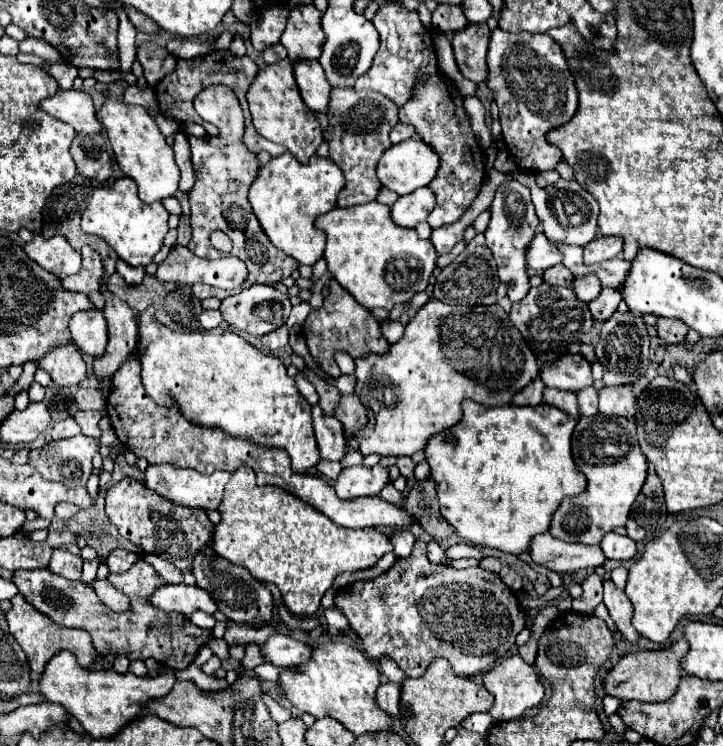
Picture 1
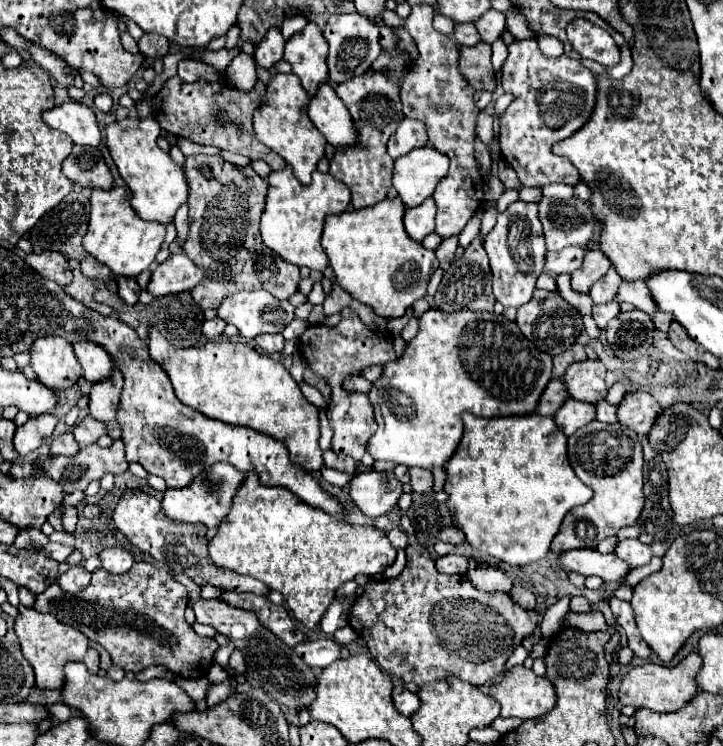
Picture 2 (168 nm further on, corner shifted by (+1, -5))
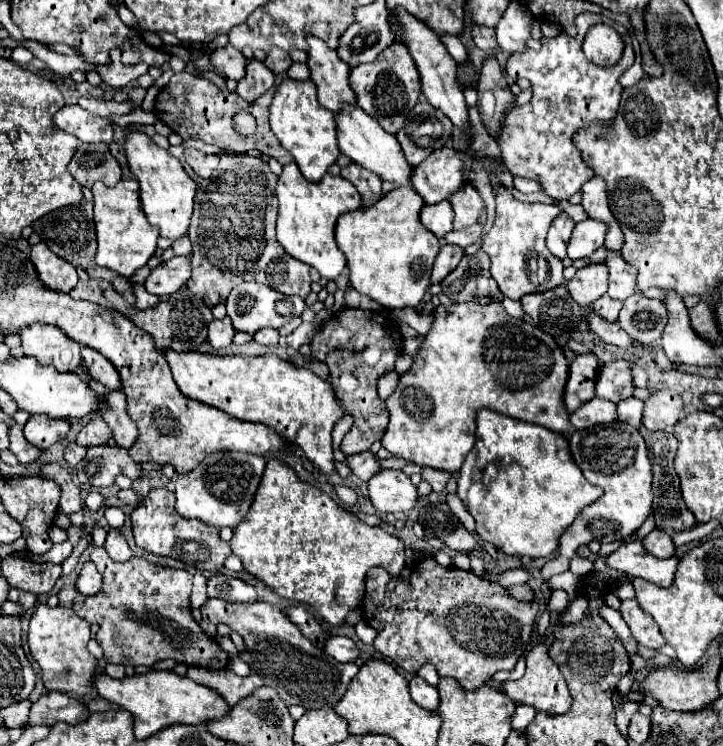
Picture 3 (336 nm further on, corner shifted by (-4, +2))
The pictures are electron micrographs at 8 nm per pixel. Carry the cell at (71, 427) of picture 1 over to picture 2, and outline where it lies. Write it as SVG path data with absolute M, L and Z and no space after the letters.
M68 432L68 434L62 434L60 438L52 440L50 444L50 450L52 450L52 456L76 456L76 452L80 450L80 446L76 444L74 436Z

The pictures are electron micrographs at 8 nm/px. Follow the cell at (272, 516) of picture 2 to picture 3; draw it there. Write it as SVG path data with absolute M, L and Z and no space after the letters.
M273 457L267 459L265 473L257 487L251 509L247 511L245 519L233 529L233 539L229 545L233 555L243 561L247 573L273 587L281 597L309 605L329 625L343 623L345 615L351 609L361 607L361 601L365 597L365 575L371 567L379 565L391 575L399 575L405 567L405 545L399 537L387 533L381 527L363 523L357 515L339 507L329 495L301 481L289 465Z

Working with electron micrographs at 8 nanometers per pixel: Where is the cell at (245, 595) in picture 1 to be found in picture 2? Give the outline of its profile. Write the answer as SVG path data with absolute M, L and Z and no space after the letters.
M224 592L224 602L242 608L242 610L254 610L258 614L258 620L270 628L278 638L282 638L290 648L294 648L296 644L306 640L306 634L302 632L302 638L296 636L294 632L294 620L288 614L288 610L284 606L272 604L268 598L264 596L256 596L252 592L246 594L234 594L234 592Z

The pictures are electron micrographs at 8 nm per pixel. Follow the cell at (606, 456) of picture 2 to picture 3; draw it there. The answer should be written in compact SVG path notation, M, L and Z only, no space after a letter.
M621 421L587 427L581 431L573 431L569 435L569 449L583 475L593 485L601 485L605 493L595 503L587 505L565 529L565 533L559 539L559 551L541 569L541 575L545 579L567 571L569 561L575 557L577 547L583 543L609 543L615 539L629 539L629 535L635 529L639 529L643 521L649 517L653 507L651 463L639 429L635 429L633 425L621 425Z

